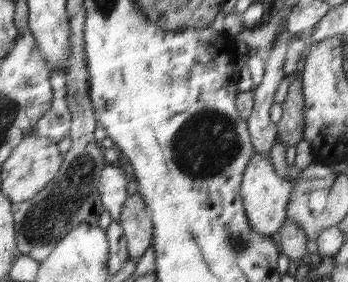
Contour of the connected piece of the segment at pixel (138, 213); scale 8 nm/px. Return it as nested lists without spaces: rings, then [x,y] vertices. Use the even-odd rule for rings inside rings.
[[[138,189],[126,198],[119,219],[127,241],[127,250],[132,262],[140,261],[152,240],[152,218],[150,210]]]

